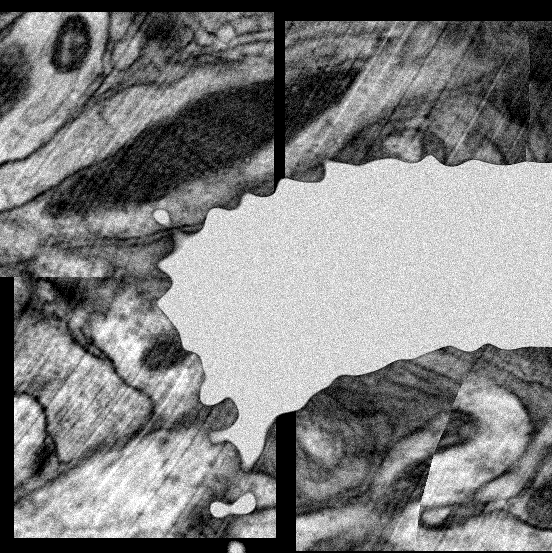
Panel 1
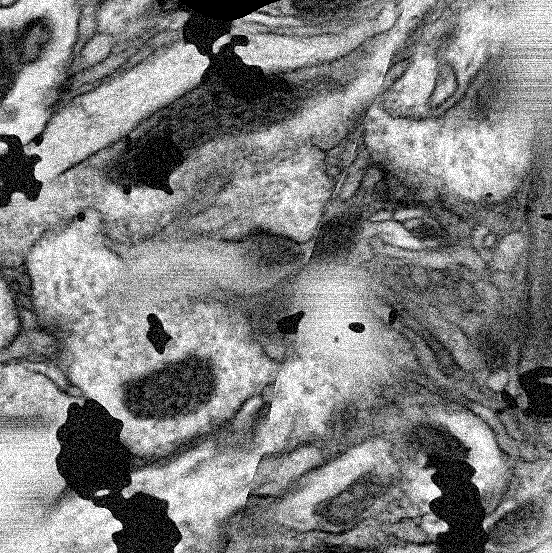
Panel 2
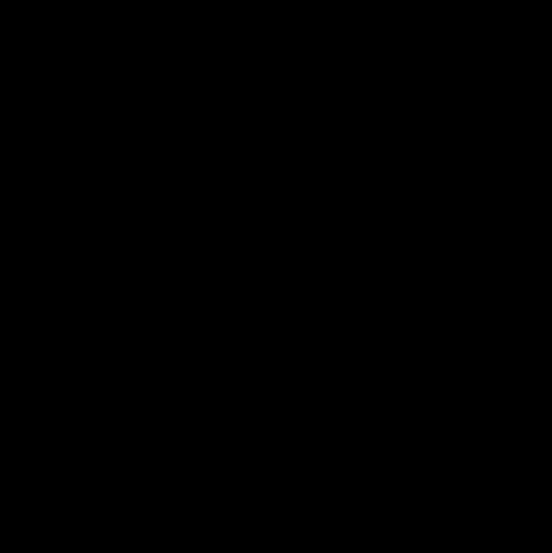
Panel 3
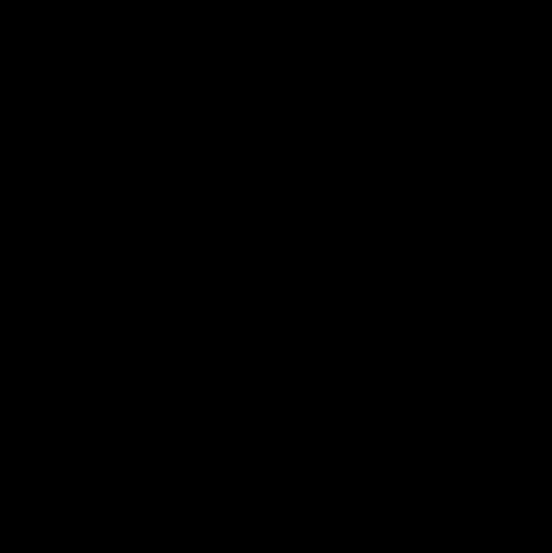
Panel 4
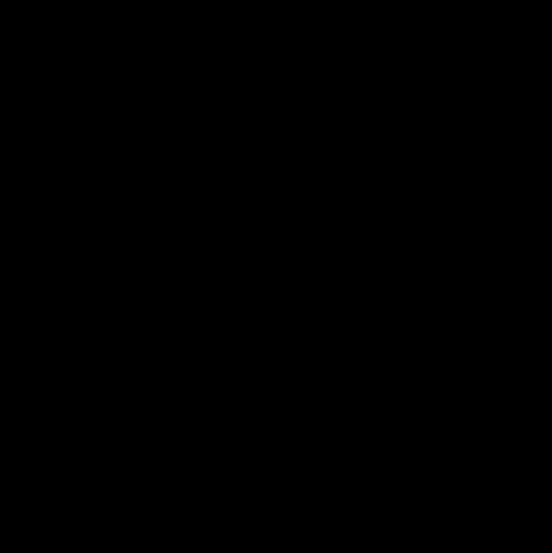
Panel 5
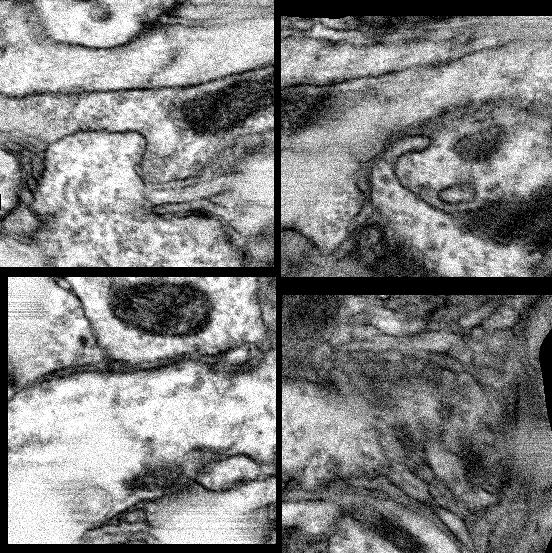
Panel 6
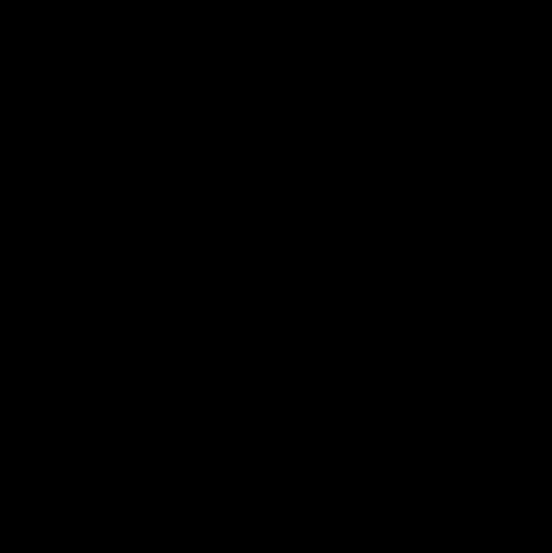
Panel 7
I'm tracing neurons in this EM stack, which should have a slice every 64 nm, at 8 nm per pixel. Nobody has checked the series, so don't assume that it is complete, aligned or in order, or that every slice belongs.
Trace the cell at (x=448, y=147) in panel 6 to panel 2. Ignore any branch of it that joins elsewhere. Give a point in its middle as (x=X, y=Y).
(x=473, y=32)

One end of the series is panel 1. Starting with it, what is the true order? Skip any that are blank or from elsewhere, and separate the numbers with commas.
1, 2, 6

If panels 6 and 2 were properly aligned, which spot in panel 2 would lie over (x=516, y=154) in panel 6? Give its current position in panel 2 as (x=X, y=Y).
(x=478, y=23)

